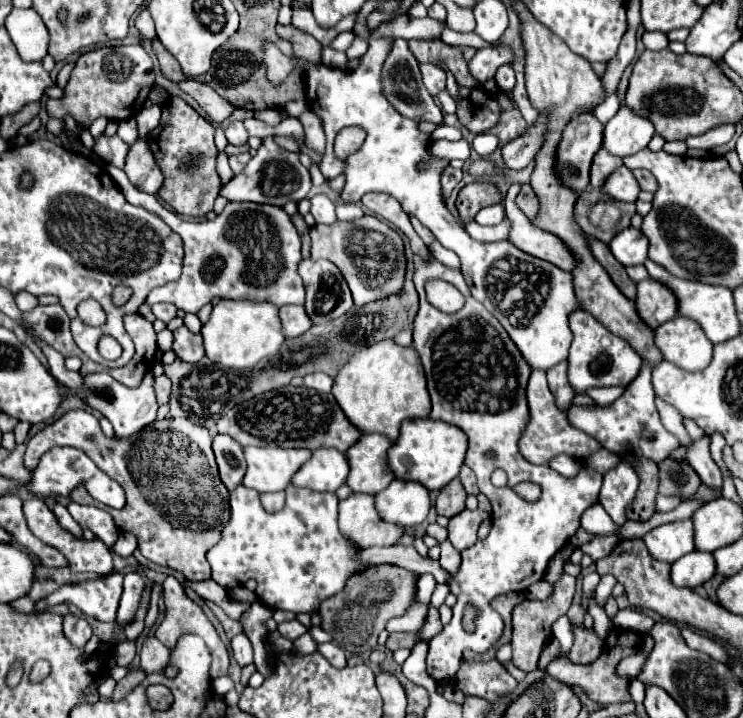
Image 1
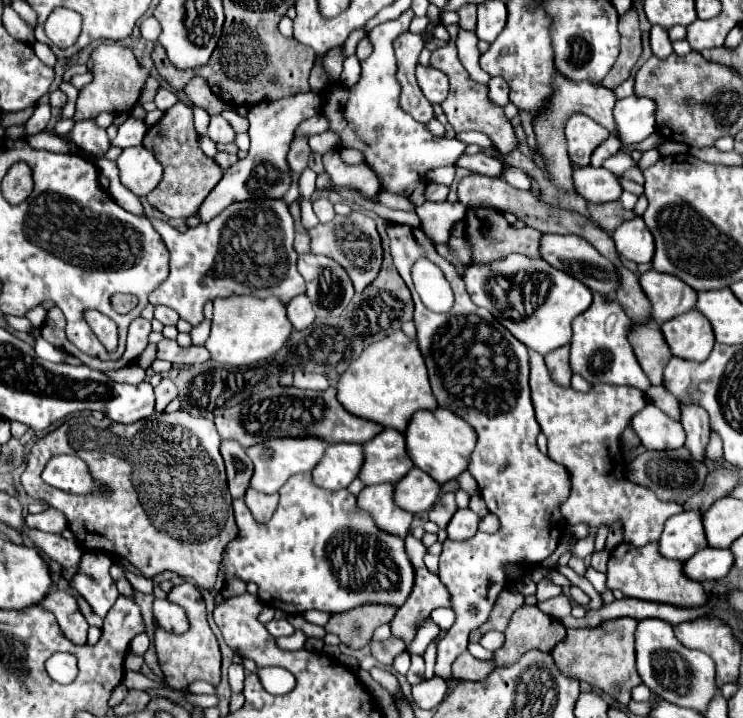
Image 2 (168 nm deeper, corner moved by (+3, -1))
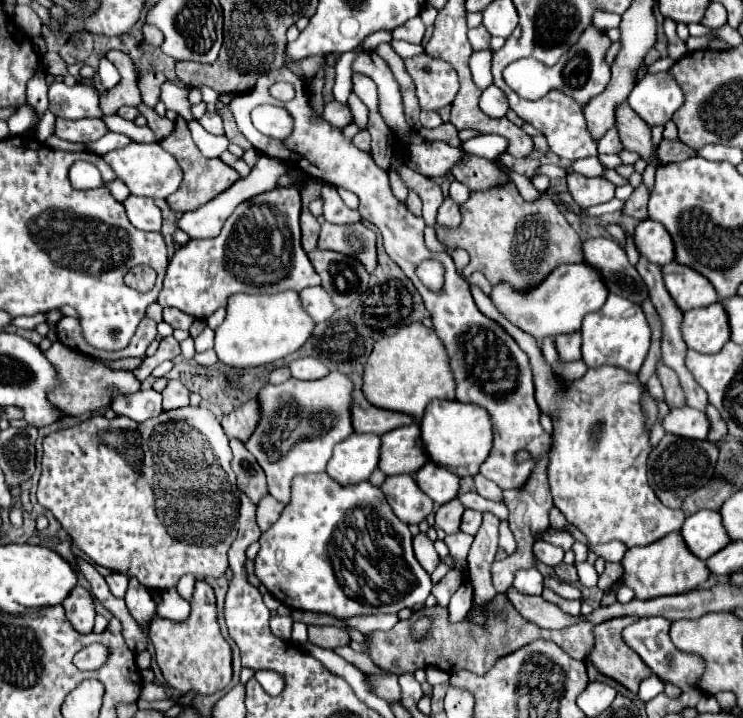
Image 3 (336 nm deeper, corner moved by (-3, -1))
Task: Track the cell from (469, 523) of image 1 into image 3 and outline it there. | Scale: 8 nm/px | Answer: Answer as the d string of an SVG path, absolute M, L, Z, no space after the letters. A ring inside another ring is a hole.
M465 509L463 523L461 523L461 531L467 533L467 535L475 535L477 529L481 527L481 517L483 517L483 513L473 511L473 509Z

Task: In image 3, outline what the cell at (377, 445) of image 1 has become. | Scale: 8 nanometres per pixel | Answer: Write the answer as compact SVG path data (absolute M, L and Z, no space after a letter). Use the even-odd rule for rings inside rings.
M419 425L397 427L381 437L381 461L379 469L385 475L399 475L399 473L417 473L427 461L427 453L421 443Z

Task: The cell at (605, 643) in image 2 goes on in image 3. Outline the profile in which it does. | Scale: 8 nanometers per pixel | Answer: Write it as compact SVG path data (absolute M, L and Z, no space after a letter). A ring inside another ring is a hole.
M615 617L595 627L595 645L589 653L593 665L607 677L625 685L629 691L637 693L639 683L651 675L651 669L641 661L641 657L623 645L621 629L635 623L637 617Z

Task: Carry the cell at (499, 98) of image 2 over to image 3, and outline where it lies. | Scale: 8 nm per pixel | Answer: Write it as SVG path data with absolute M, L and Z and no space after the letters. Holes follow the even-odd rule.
M491 85L483 91L479 107L489 117L505 117L505 113L509 111L509 101L505 99L505 93L497 85Z

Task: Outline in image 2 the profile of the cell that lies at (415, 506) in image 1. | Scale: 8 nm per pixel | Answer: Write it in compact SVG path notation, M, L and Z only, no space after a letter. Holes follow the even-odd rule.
M413 467L401 481L397 481L393 489L395 505L411 515L429 511L437 499L439 483L435 483L435 479L431 479L417 467Z

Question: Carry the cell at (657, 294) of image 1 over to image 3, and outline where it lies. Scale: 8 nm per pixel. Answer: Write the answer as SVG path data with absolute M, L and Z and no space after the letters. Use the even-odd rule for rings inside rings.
M675 261L669 263L663 267L663 277L667 291L671 293L673 301L681 307L681 311L707 307L719 301L719 295L709 283L709 279L687 265Z

